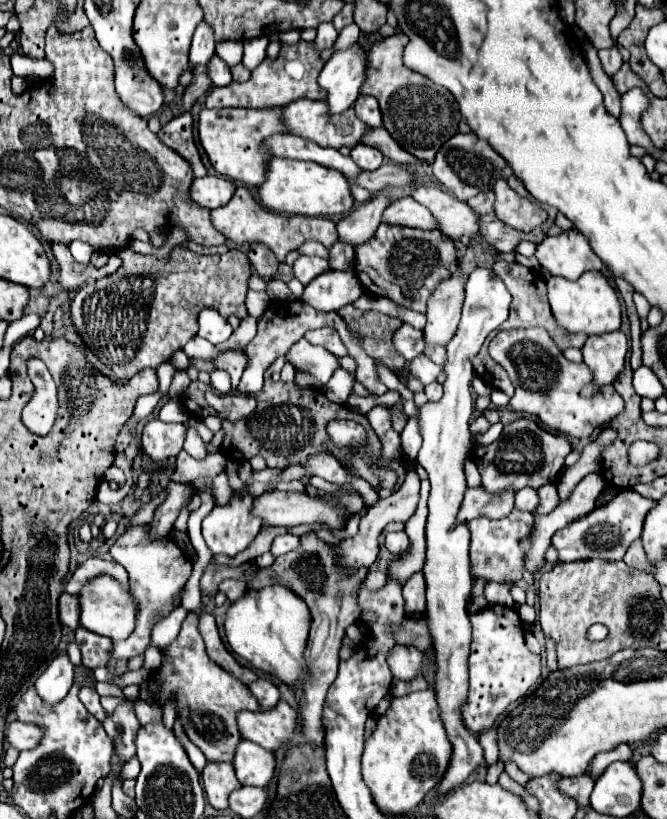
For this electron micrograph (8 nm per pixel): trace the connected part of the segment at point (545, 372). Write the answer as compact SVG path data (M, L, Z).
M514 328L498 332L492 338L488 352L492 360L508 372L510 380L516 380L516 394L510 400L510 408L514 412L536 416L552 432L572 438L588 438L596 426L610 422L624 410L624 400L620 400L614 386L602 388L600 396L594 398L580 396L582 386L592 380L588 366L566 360L544 328Z

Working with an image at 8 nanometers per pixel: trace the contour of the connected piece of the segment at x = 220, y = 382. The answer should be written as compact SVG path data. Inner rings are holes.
M214 370L214 372L210 372L210 376L212 376L212 388L218 394L228 394L230 392L230 380L228 380L228 374L226 372Z

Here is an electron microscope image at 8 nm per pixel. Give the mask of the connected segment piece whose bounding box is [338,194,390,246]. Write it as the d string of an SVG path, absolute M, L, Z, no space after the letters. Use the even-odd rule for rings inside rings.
M382 194L372 196L366 204L360 204L354 212L350 212L338 222L338 238L348 242L350 246L364 244L372 236L372 232L376 232L380 216L388 204L390 198Z

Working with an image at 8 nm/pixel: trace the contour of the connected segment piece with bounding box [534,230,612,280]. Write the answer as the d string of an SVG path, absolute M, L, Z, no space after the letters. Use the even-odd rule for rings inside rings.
M576 230L562 232L560 236L548 236L542 244L538 244L534 256L550 276L576 280L584 272L596 270L612 278L608 266L592 252L586 236Z

